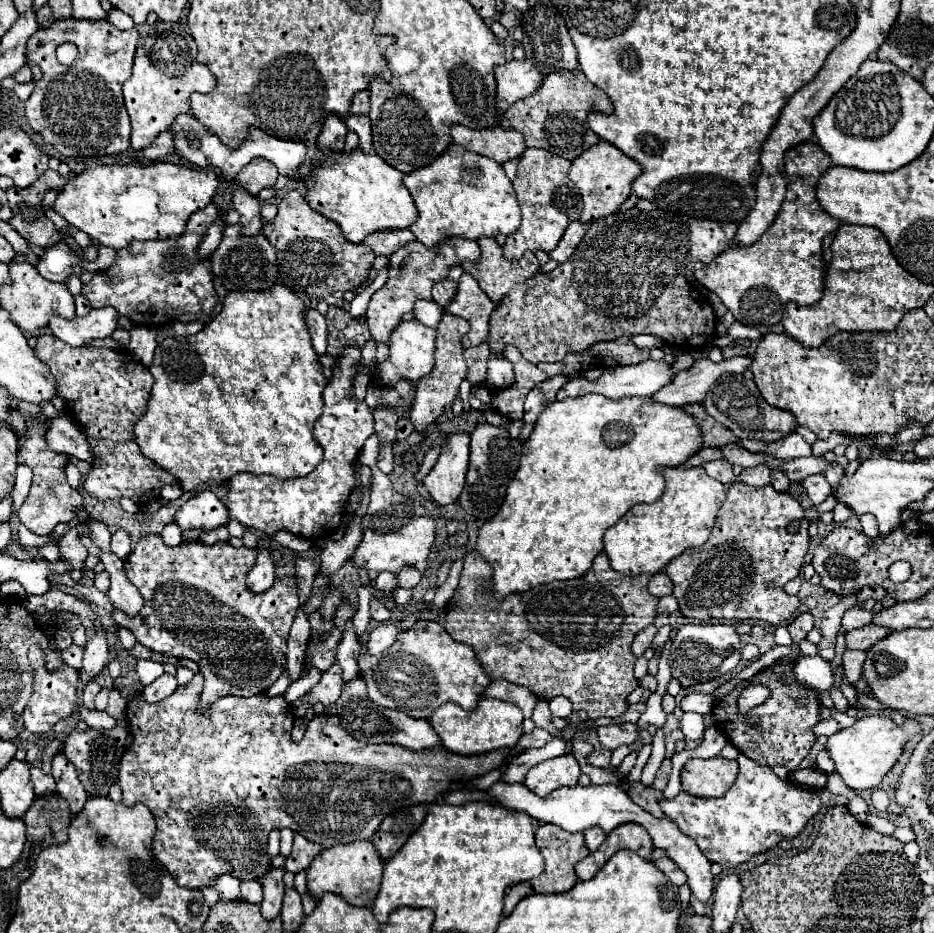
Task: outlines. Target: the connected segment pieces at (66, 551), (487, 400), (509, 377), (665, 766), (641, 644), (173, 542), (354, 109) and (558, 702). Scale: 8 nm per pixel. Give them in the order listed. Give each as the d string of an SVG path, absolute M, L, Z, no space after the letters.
M75 526L75 528L69 528L57 542L63 560L71 562L71 566L75 570L83 570L83 564L87 558L87 548L81 544L83 536L89 536L89 528L87 526Z
M483 386L483 388L479 388L471 398L469 398L469 404L471 404L471 408L475 408L475 410L489 410L491 408L491 388L487 388L487 386Z
M489 356L489 370L487 370L487 384L491 388L507 388L515 380L513 364L507 362L503 356Z
M663 760L661 768L657 770L657 776L655 776L655 784L653 784L653 788L657 788L657 790L665 790L667 780L669 780L669 774L671 774L671 760Z
M647 626L647 628L645 628L645 630L635 638L635 642L633 642L633 646L631 646L631 650L633 650L633 656L635 656L635 658L643 656L643 652L645 652L647 648L651 648L651 640L653 640L655 632L657 632L657 628L655 628L655 626Z
M165 524L163 532L161 532L161 538L167 546L179 546L181 544L181 532L173 524Z
M357 92L351 104L351 114L369 114L369 92Z
M565 696L553 698L553 700L549 702L549 706L551 706L553 716L559 716L559 718L569 718L571 712L573 712L573 706L571 706L571 702L569 702Z

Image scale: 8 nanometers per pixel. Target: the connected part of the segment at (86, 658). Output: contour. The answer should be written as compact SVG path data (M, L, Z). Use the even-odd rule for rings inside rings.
M97 632L93 638L89 638L85 652L83 652L83 670L95 678L109 662L111 658L111 646L103 632Z

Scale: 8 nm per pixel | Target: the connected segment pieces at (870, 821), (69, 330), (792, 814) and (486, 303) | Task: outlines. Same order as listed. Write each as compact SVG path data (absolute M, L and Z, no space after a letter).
M869 815L866 824L875 831L885 835L893 835L895 830L893 822L878 815Z
M101 308L101 310L91 310L83 318L79 316L75 316L73 320L55 318L51 320L49 328L65 344L79 348L89 344L91 340L109 338L119 328L117 318L119 314L115 312L115 308Z
M741 753L737 760L741 760L739 776L723 798L703 800L681 792L673 800L659 802L661 810L677 822L679 830L697 842L707 860L725 870L749 862L753 856L767 852L781 840L799 836L821 806L815 790L793 784L791 780L781 780L769 766L761 766Z
M467 272L459 280L459 290L455 300L445 308L451 314L465 318L471 326L469 334L463 336L463 346L479 346L487 340L489 334L489 316L495 310L495 302L487 298L487 294L479 288L477 280L471 278Z

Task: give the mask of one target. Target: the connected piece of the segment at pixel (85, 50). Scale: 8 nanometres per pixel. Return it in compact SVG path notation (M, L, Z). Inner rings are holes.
M57 20L51 28L41 28L33 38L27 42L27 58L33 60L41 72L43 78L35 84L33 94L25 102L25 116L35 132L43 136L45 142L49 142L59 154L73 156L73 158L89 158L89 156L105 156L105 154L121 154L129 150L129 116L123 104L121 86L125 80L131 78L131 66L133 66L137 48L139 32L133 30L119 30L109 20ZM71 42L77 46L79 54L77 60L71 66L63 66L55 58L55 50L59 44Z

